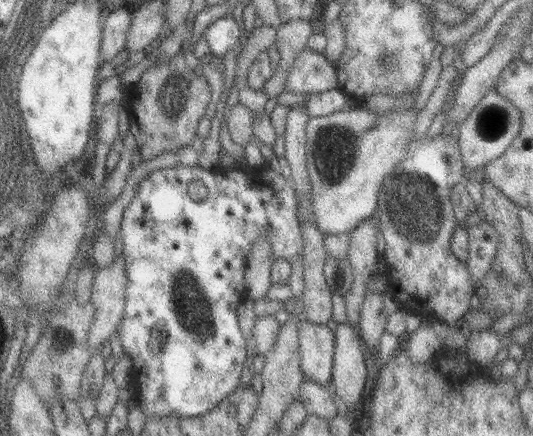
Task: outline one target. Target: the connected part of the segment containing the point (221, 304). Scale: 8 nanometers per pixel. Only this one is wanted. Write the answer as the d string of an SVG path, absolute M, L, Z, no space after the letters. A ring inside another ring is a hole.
M267 163L256 172L241 168L208 171L197 165L179 164L151 171L139 182L120 222L127 284L123 290L123 316L116 332L131 361L137 404L146 420L201 416L238 387L246 350L235 309L243 298L247 251L267 232L266 242L273 261L291 263L302 256L300 230L292 183L269 169ZM193 179L202 180L206 188L205 198L198 201L187 195L187 185Z

